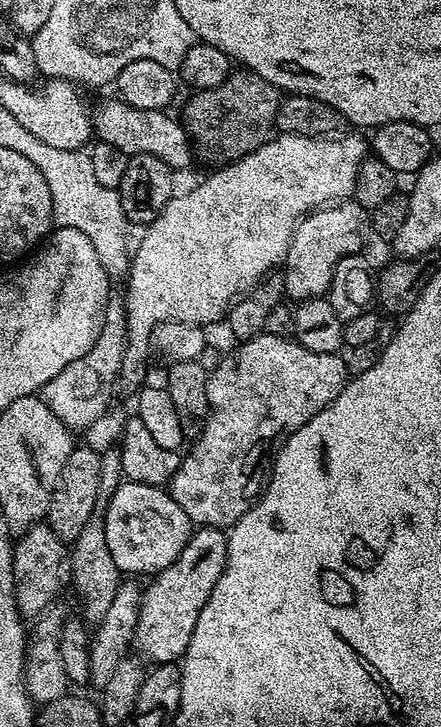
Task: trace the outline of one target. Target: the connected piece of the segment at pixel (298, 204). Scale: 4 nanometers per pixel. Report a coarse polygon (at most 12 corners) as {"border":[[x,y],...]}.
{"border":[[276,134],[173,195],[130,256],[120,380],[349,199],[360,136]]}

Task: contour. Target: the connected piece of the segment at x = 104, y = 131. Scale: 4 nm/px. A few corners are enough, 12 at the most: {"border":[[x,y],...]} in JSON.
{"border":[[113,98],[95,109],[97,141],[154,154],[173,170],[194,160],[183,123]]}

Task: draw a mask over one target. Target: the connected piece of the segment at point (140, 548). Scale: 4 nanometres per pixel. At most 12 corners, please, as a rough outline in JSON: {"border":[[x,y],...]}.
{"border":[[124,480],[105,510],[121,573],[182,554],[192,519],[171,491]]}

